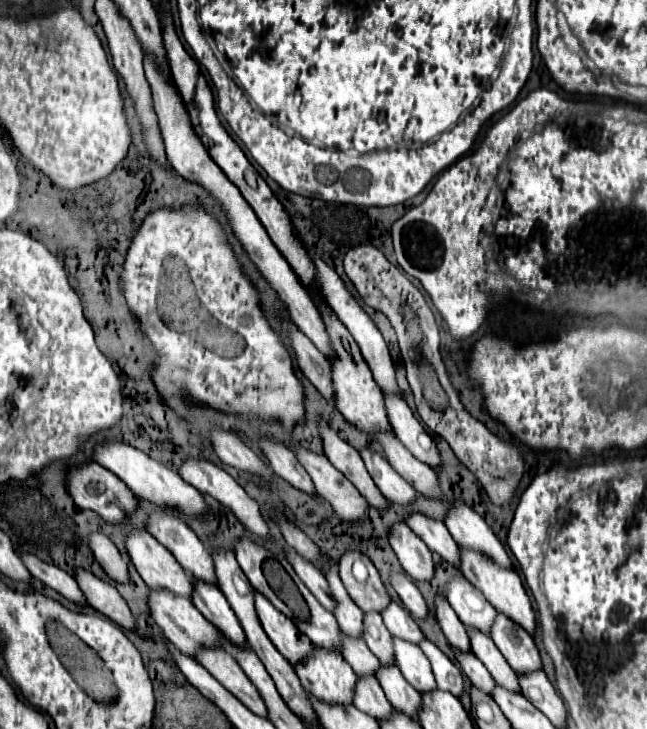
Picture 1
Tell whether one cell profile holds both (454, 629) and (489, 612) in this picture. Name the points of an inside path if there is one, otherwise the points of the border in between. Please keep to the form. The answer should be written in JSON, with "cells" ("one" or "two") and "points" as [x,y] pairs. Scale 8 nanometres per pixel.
{"cells":"two","points":[[445,596],[449,605],[457,613],[457,617],[466,626]]}

